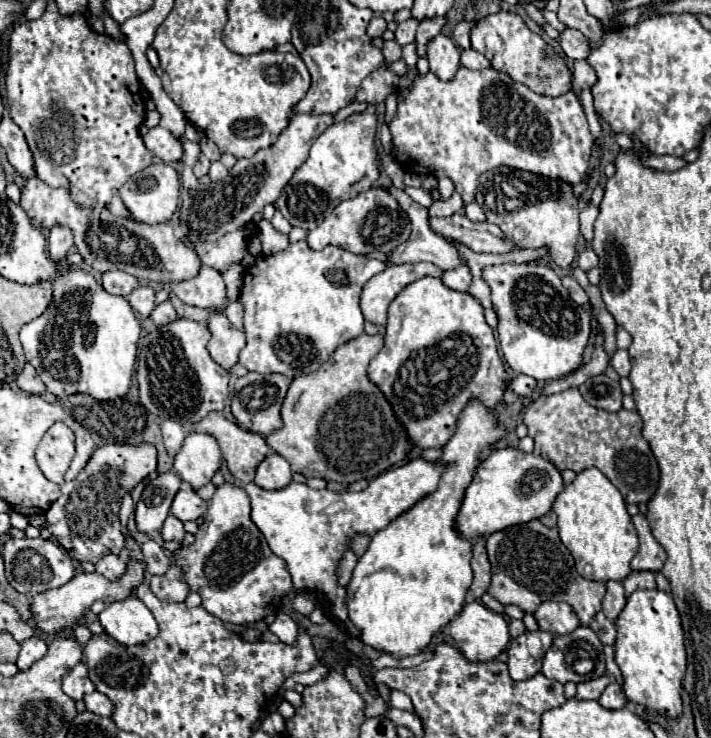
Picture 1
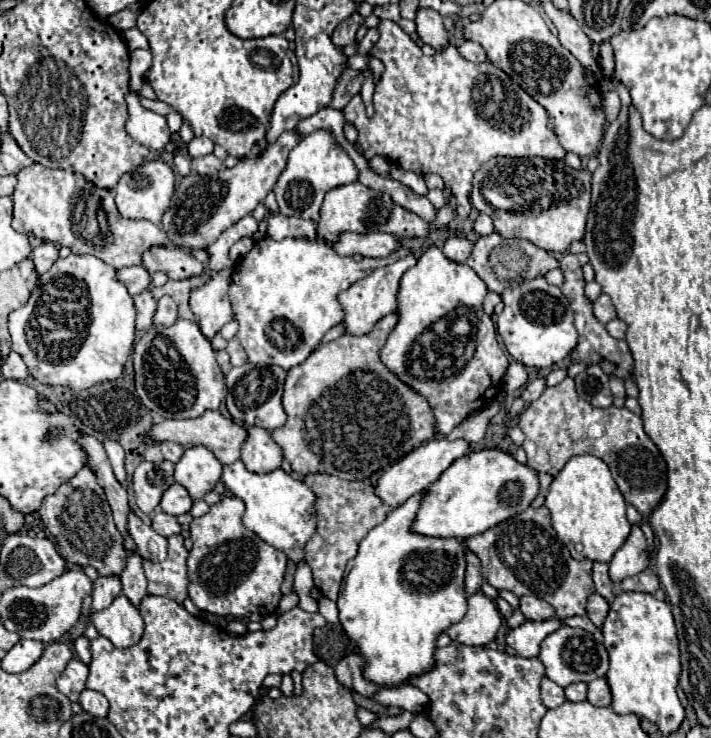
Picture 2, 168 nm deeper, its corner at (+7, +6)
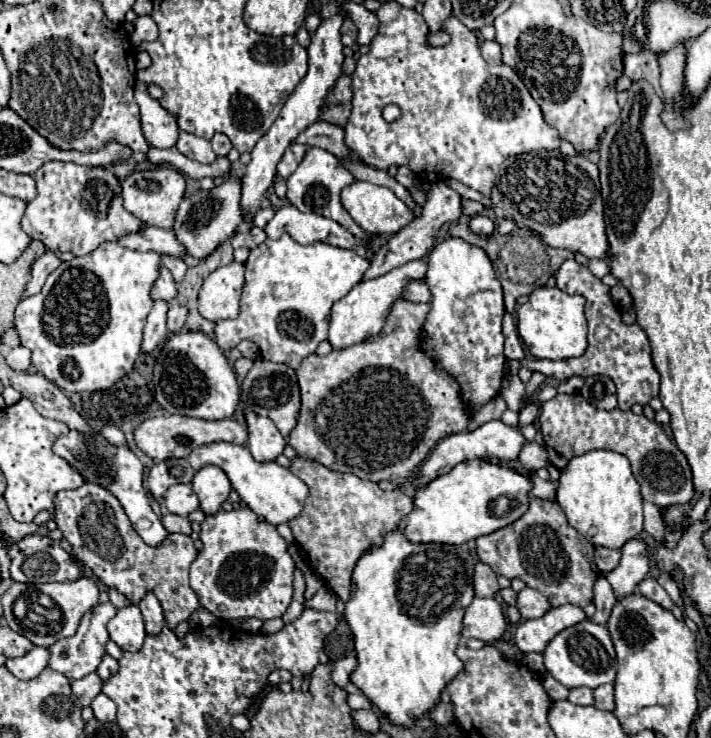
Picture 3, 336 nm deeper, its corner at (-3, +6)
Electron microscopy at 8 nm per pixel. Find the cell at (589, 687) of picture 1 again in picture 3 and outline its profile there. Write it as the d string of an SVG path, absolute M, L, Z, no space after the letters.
M573 688L569 692L569 702L579 706L591 706L593 704L593 690L591 688Z

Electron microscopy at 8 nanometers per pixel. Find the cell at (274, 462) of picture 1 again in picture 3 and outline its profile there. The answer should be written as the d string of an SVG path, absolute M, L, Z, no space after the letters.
M245 412L245 418L247 418L247 430L249 430L247 448L251 450L253 458L257 462L275 462L277 456L283 454L287 440L281 436L273 420L263 418L255 412Z

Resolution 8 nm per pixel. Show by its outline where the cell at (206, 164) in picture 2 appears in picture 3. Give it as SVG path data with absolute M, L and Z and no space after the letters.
M181 132L179 134L179 140L177 140L177 150L191 158L191 160L197 160L201 164L211 164L217 160L217 154L211 150L211 144L203 138L197 138L189 132Z

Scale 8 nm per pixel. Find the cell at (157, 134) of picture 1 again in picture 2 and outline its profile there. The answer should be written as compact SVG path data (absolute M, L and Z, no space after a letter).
M129 92L127 94L127 106L129 106L129 118L127 118L127 132L129 136L147 146L149 150L165 150L169 144L169 128L167 128L167 118L159 116L147 108L141 106L139 94Z

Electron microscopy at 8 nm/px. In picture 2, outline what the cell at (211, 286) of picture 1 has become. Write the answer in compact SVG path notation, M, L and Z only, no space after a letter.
M157 246L157 248L145 250L141 256L141 264L151 274L163 270L171 280L191 278L205 270L205 266L201 262L197 262L187 250L177 248L177 246L173 246L173 248Z

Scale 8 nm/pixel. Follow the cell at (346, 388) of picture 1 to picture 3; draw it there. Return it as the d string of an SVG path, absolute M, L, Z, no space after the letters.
M399 300L393 304L383 332L349 348L333 350L327 356L311 354L297 368L297 382L301 388L301 412L297 426L287 442L297 450L297 456L319 462L329 470L349 472L363 480L389 480L403 484L415 468L427 458L429 450L449 434L467 430L469 416L463 412L459 400L459 386L445 372L441 372L423 352L419 352L419 336L429 304L415 304Z

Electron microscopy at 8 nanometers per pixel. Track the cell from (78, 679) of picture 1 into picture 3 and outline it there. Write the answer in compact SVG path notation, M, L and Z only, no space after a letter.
M93 672L93 674L87 674L79 680L71 680L71 688L73 688L73 694L81 700L83 706L89 706L91 700L101 692L101 684L103 680Z

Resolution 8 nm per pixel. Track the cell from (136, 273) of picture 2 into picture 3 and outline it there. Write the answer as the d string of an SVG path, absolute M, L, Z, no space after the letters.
M159 266L159 278L155 280L153 288L151 288L151 298L153 300L167 300L171 302L175 298L175 292L177 292L177 286L171 278L171 272L163 266Z

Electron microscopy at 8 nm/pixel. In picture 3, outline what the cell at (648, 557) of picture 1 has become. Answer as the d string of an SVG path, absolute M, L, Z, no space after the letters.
M635 538L621 548L619 566L605 576L619 598L629 596L635 590L635 586L649 574L651 570L649 562L651 562L651 552L645 540Z

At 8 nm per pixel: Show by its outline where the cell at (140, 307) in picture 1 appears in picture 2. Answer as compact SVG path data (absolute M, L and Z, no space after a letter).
M143 292L143 294L135 296L135 306L137 306L137 330L143 332L153 326L157 300L151 296L151 292Z

